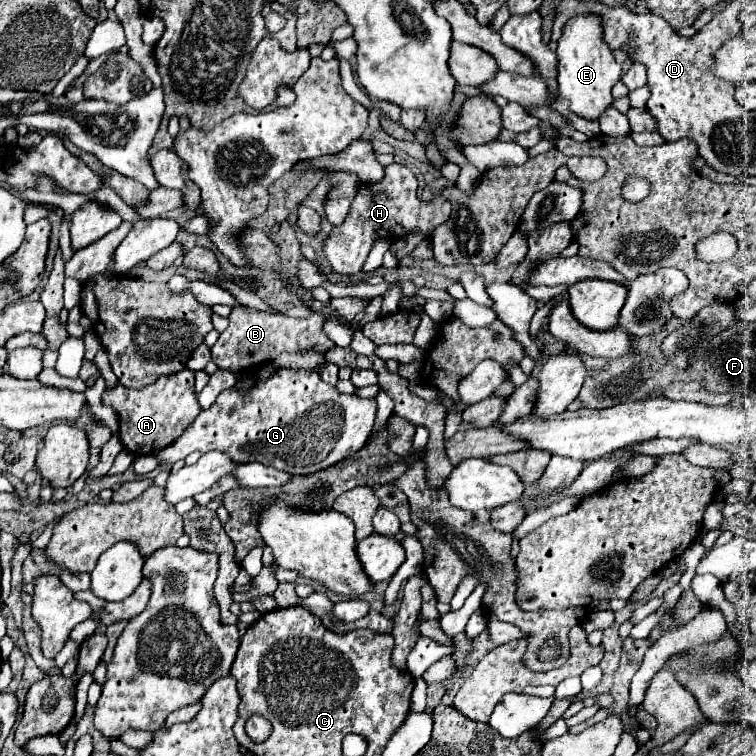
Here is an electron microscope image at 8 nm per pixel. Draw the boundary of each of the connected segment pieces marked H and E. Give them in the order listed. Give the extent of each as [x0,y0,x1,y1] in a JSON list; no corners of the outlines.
[[323,164,451,276],[557,12,621,120]]

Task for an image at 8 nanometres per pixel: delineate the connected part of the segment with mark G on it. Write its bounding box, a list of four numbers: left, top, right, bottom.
[155,368,377,474]

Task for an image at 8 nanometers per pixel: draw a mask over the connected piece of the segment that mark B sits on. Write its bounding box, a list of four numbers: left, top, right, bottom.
[211,308,335,370]

